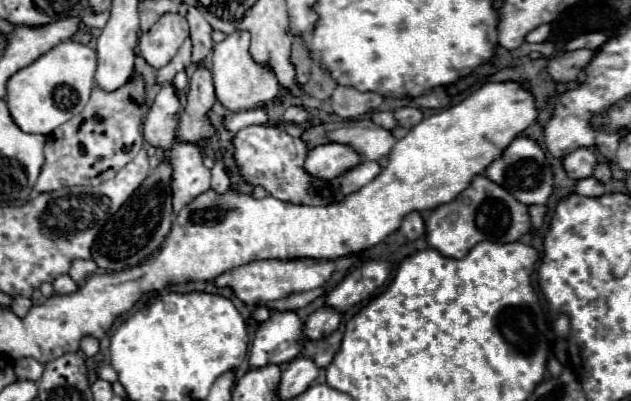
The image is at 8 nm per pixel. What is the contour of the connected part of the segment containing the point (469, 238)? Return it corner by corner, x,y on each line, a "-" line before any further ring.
484,174
474,178
464,194
456,200
438,206
428,222
426,222
426,236
432,248
436,248
442,256
448,258
464,258
472,246
478,242
498,242
508,244
516,242
520,236
530,232
530,214
528,206
518,202
508,190
488,180

